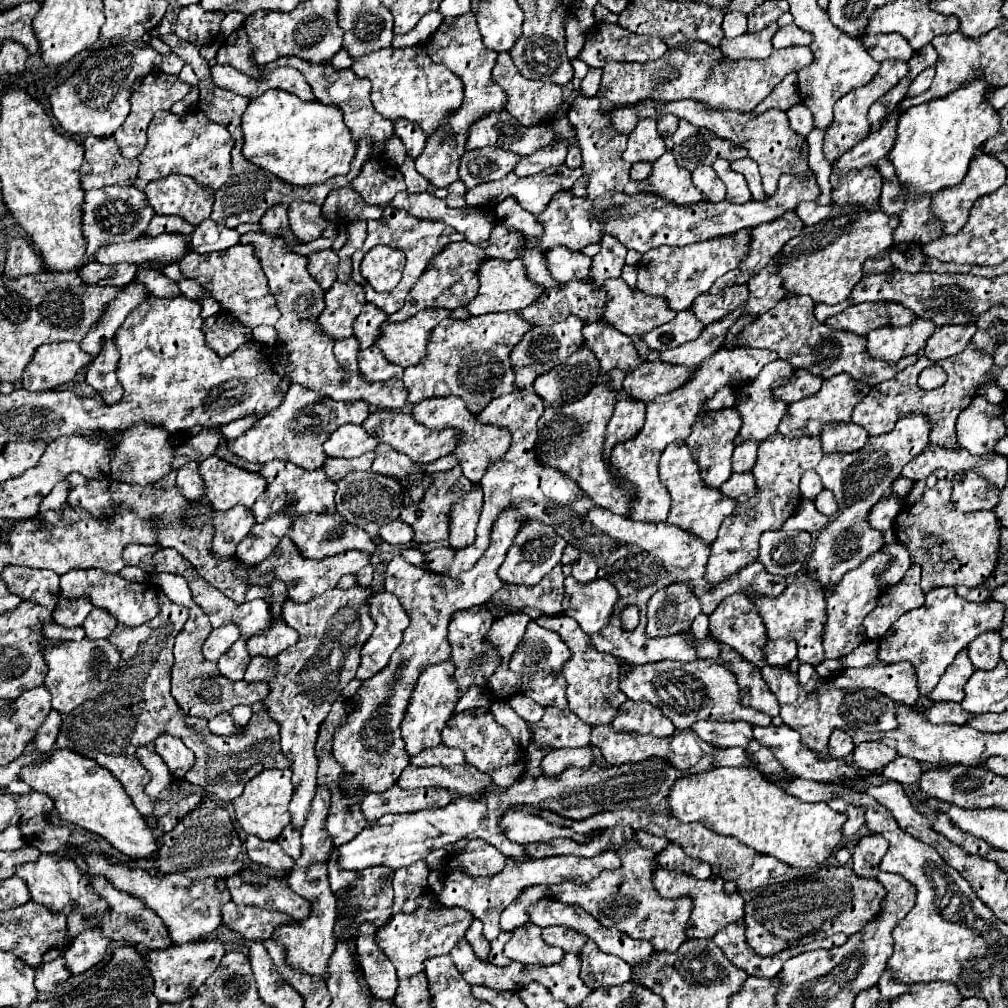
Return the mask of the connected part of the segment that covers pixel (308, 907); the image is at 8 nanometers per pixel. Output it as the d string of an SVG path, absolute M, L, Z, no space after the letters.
M234 874L226 880L226 886L230 890L234 904L248 904L248 906L266 908L266 910L280 910L296 922L308 918L308 914L312 912L312 904L306 898L300 898L294 890L288 888L288 884L278 882L276 878L268 878L268 882L264 882L262 888L252 888L244 884L238 874Z

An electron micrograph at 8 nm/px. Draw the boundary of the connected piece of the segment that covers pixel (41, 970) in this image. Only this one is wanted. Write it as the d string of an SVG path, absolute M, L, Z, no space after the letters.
M64 958L48 962L36 968L36 990L38 992L52 992L58 984L68 980L70 972L64 966Z

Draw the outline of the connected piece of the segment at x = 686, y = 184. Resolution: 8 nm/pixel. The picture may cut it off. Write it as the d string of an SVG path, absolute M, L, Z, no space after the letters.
M670 152L662 154L658 162L652 164L652 172L646 180L630 180L624 188L628 194L636 192L658 192L674 204L692 204L704 200L704 196L692 186L690 172L676 164Z

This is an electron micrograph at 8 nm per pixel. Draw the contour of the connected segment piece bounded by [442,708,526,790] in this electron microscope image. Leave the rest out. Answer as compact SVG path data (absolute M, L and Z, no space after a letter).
M472 708L452 716L446 728L442 730L442 744L450 748L460 748L464 752L466 762L476 766L480 772L486 772L498 788L506 790L524 774L526 752L512 742L508 730L494 720L488 708Z

